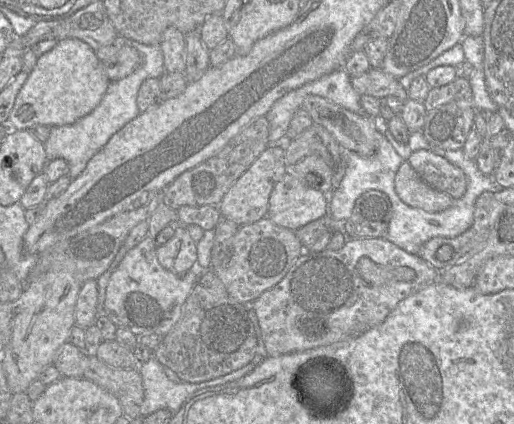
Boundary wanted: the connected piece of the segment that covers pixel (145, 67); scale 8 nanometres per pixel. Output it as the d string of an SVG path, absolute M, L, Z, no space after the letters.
M131 42L139 52L142 62L130 75L112 80L96 108L73 124L51 127L50 135L44 142L48 161L62 158L68 164L68 174L72 180L82 173L88 161L108 142L108 140L128 122L137 117L137 94L143 81L148 78L160 78L165 72L163 53L160 45L144 45Z

